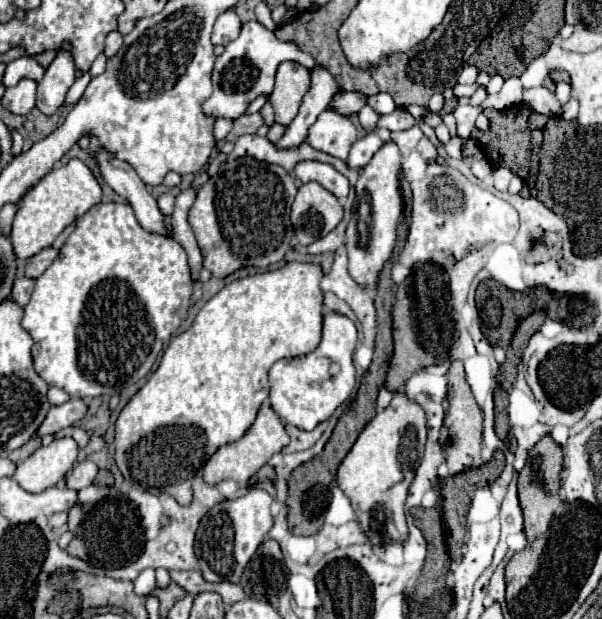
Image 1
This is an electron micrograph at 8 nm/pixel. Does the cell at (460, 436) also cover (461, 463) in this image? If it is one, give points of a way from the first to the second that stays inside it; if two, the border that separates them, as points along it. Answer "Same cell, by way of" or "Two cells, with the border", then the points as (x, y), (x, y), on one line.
Same cell, by way of (463, 448)

